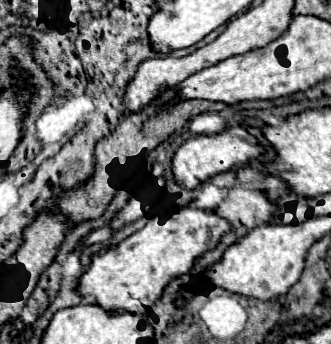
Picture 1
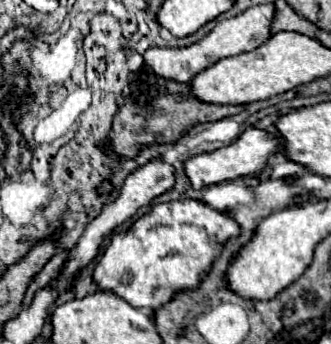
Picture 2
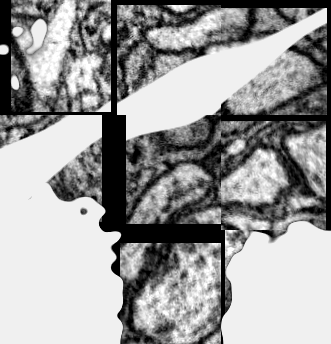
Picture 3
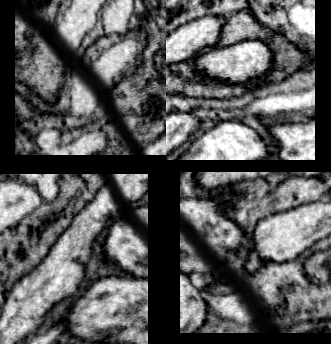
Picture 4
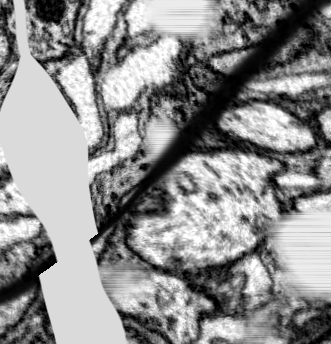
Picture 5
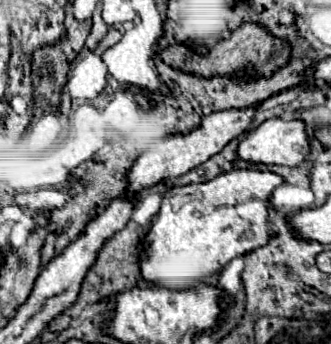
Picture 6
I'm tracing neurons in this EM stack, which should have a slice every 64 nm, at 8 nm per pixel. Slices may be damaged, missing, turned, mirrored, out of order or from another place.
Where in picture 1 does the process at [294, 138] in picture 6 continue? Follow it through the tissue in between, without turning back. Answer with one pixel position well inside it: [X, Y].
[199, 159]

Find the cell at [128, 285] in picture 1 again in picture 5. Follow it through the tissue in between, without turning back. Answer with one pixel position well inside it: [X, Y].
[240, 200]

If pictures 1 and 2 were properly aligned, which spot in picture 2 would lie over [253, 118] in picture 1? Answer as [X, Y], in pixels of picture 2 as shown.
[257, 118]

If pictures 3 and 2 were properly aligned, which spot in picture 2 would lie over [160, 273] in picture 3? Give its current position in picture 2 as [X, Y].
[142, 224]

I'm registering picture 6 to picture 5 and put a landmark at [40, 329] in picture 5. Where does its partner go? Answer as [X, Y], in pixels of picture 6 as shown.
[79, 334]

